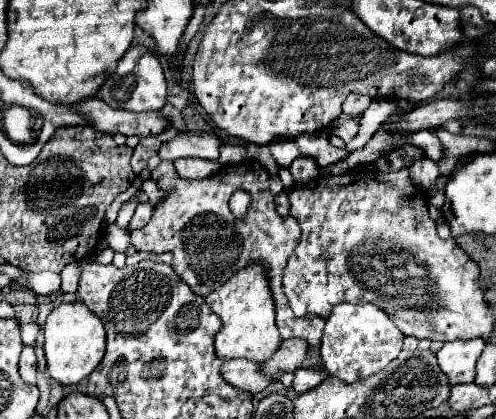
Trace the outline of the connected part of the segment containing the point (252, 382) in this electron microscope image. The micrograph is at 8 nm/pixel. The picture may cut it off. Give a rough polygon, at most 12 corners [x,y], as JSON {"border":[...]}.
{"border":[[248,359],[220,367],[226,383],[256,395],[270,385]]}

